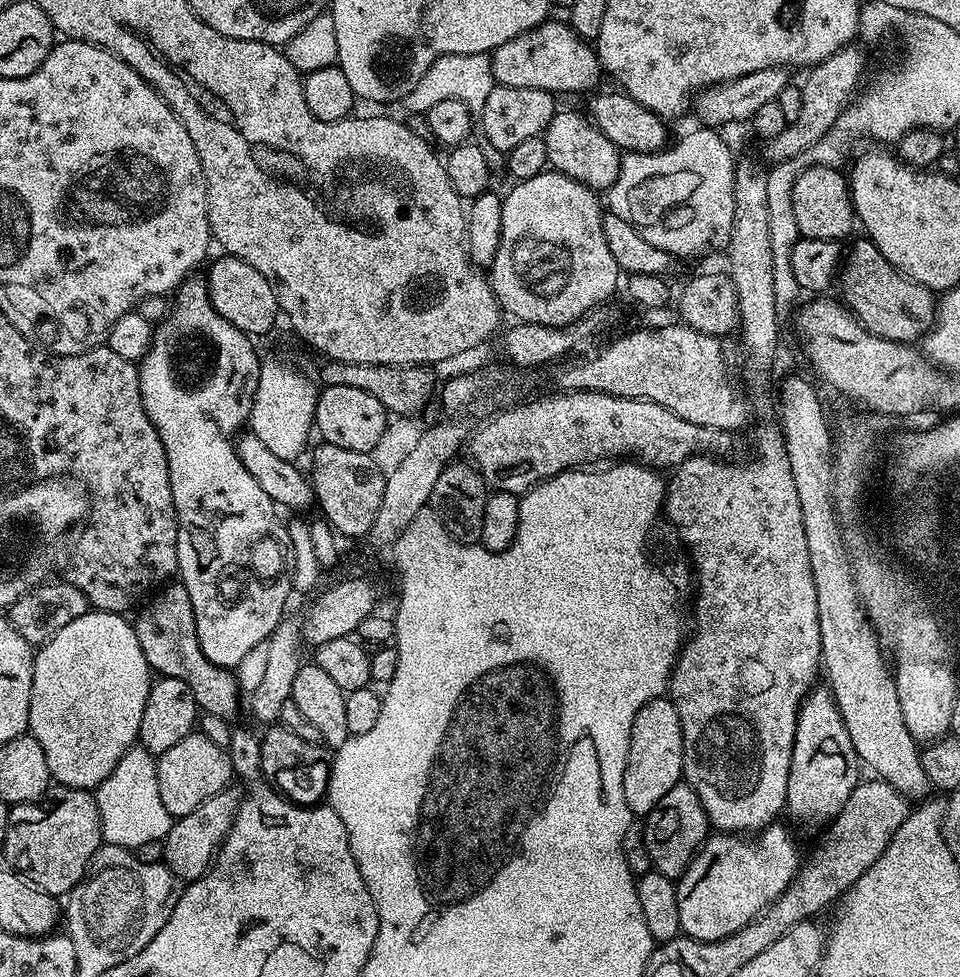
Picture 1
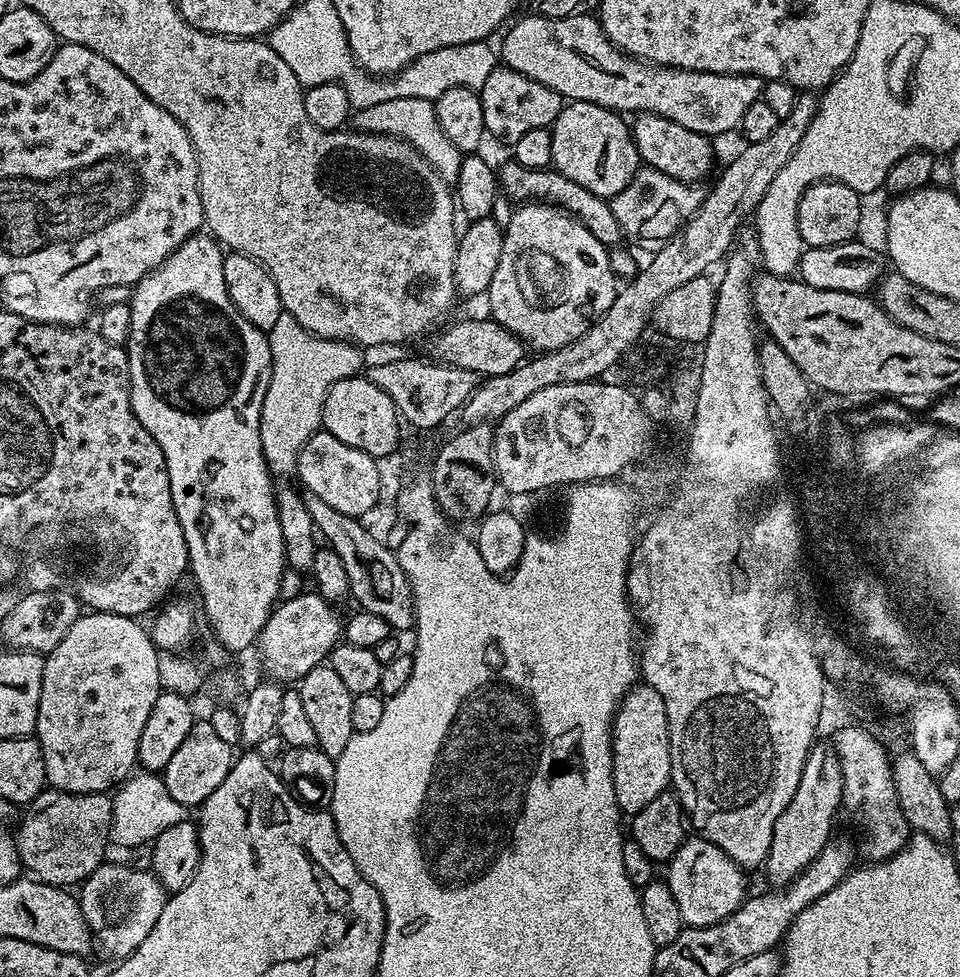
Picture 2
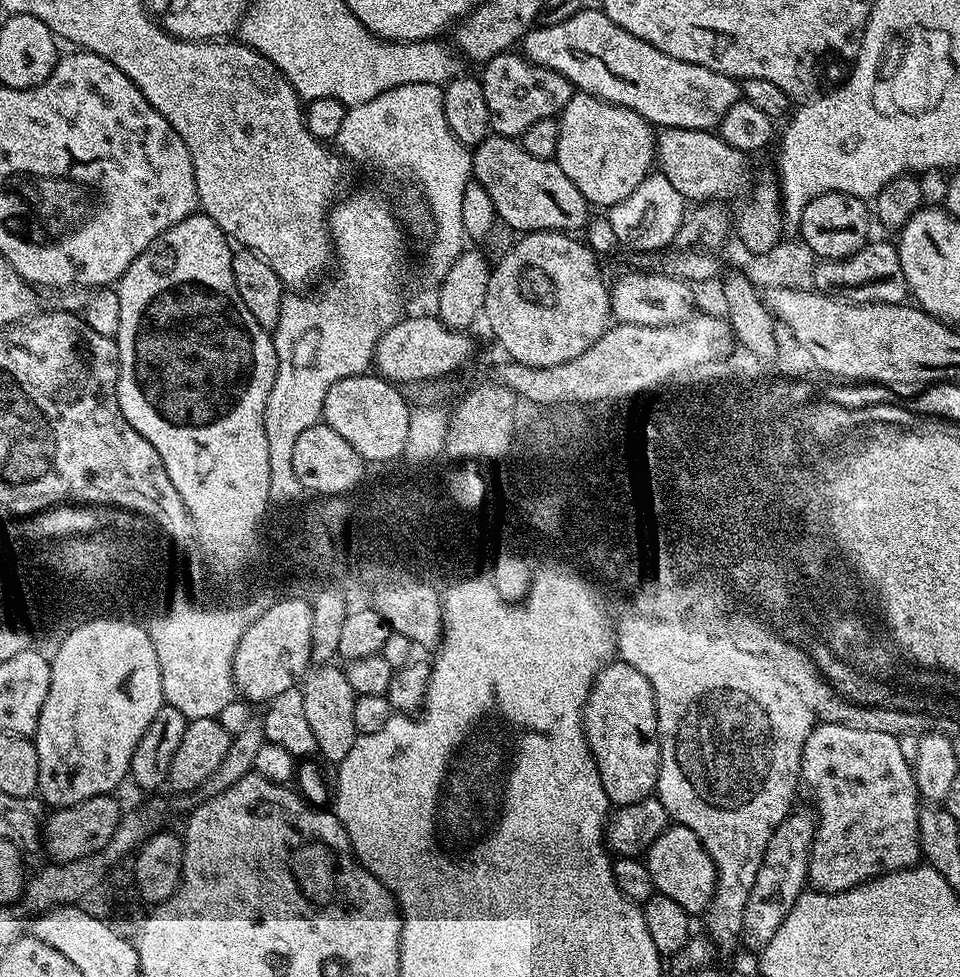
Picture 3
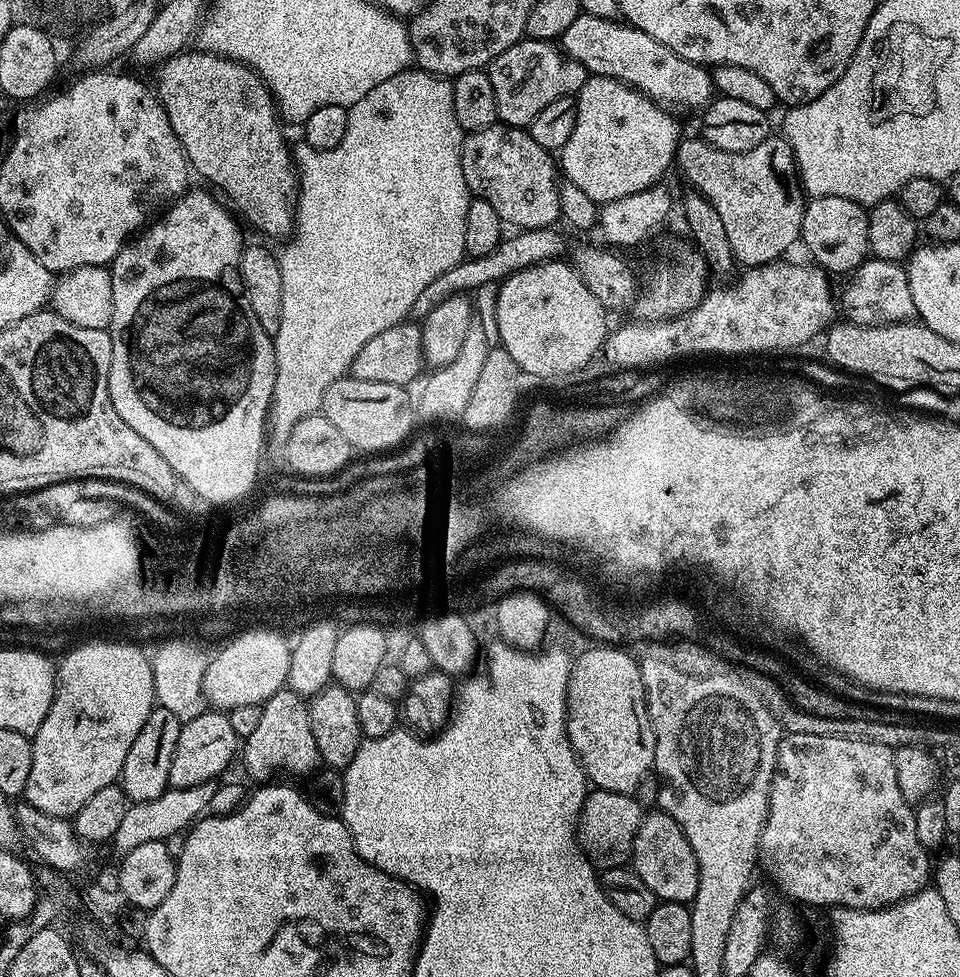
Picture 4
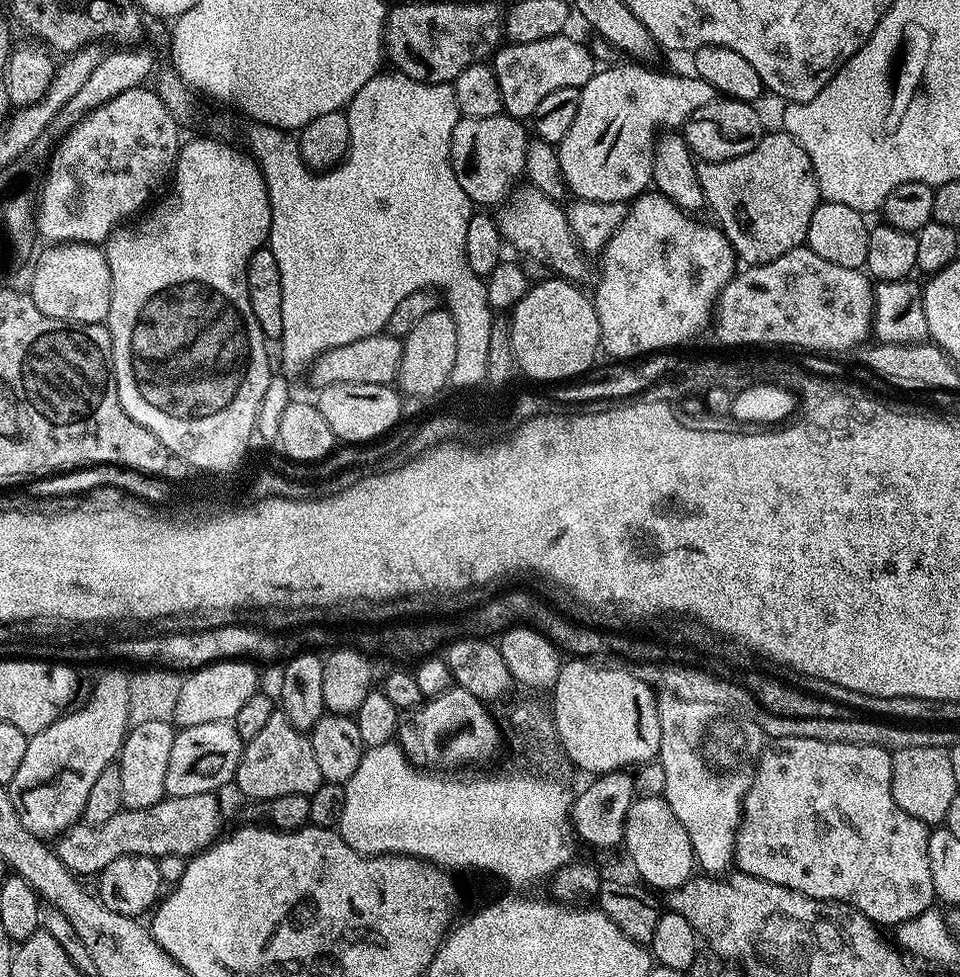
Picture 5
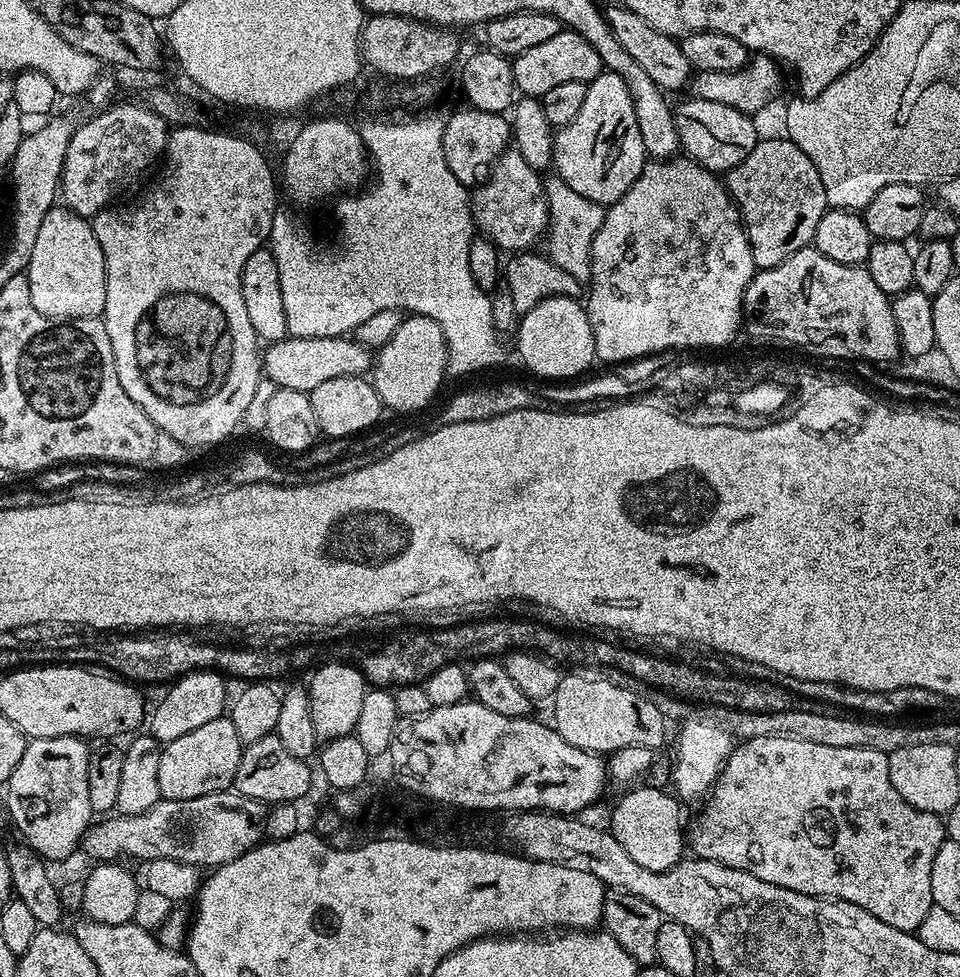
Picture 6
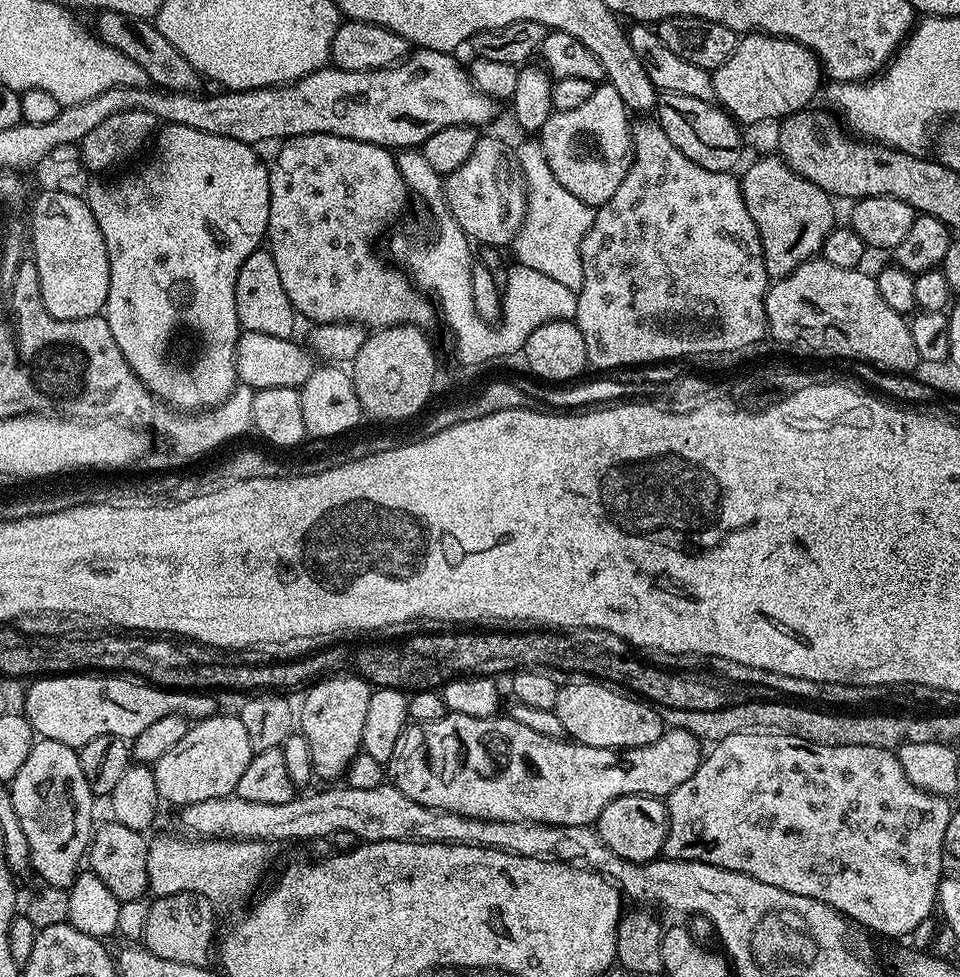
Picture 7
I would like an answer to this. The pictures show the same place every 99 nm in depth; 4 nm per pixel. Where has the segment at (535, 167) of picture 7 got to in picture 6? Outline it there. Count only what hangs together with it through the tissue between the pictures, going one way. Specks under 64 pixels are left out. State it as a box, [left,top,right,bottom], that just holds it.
[544,175,605,282]

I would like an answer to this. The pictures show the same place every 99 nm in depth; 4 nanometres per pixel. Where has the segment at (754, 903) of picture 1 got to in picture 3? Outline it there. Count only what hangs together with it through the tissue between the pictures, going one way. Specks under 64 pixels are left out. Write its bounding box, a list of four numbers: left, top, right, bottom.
[646,822,716,914]

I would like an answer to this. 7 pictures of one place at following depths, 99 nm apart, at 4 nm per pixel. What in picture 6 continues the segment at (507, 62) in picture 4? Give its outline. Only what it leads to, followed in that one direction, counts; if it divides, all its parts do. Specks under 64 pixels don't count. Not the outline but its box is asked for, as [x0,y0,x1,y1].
[512,30,605,98]

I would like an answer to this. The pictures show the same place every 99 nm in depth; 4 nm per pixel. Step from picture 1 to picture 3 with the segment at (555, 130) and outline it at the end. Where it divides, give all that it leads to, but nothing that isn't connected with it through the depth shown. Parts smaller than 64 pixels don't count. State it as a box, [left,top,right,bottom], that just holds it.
[554,90,654,210]

